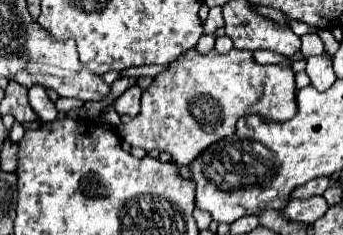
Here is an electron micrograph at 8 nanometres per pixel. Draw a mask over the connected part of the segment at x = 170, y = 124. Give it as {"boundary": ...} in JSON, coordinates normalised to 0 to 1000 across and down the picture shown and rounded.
{"boundary":[[[551,209],[545,226],[522,234],[504,268],[493,268],[487,302],[464,311],[446,353],[417,387],[411,413],[411,472],[405,498],[376,515],[370,532],[347,532],[341,557],[382,626],[411,626],[423,643],[458,634],[499,651],[510,694],[551,702],[598,626],[615,609],[668,583],[685,566],[685,523],[708,489],[755,481],[796,515],[837,515],[866,472],[860,438],[860,319],[848,285],[825,277],[755,277],[732,217],[673,209],[668,226],[644,234],[627,209],[609,226],[580,226],[574,209]]]}

